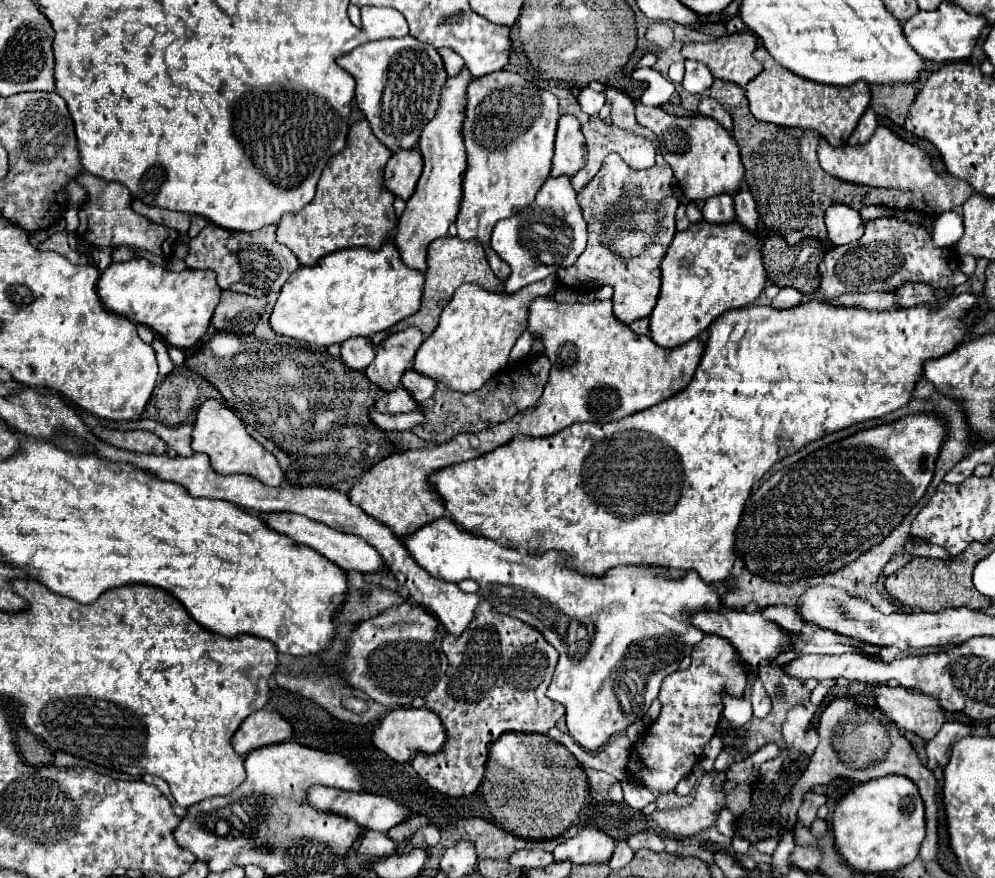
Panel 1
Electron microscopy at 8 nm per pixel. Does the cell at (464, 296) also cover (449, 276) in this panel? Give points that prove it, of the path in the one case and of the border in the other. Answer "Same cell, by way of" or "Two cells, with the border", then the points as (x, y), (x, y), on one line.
Two cells, with the border (424, 338), (431, 335), (437, 328), (443, 309), (451, 302), (455, 291), (460, 286), (467, 283), (480, 284), (482, 288), (491, 293), (506, 294)

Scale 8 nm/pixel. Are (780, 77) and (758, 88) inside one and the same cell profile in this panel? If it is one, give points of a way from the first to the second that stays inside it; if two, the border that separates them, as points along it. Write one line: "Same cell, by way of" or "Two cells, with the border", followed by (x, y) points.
Same cell, by way of (766, 78)

